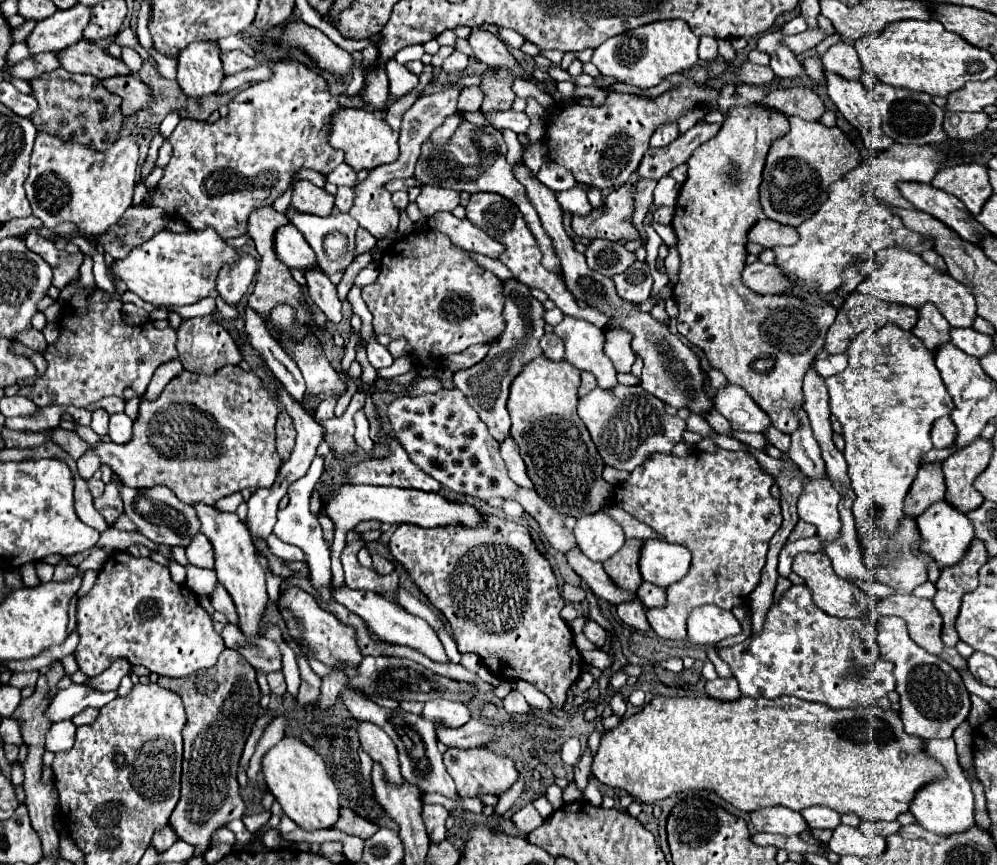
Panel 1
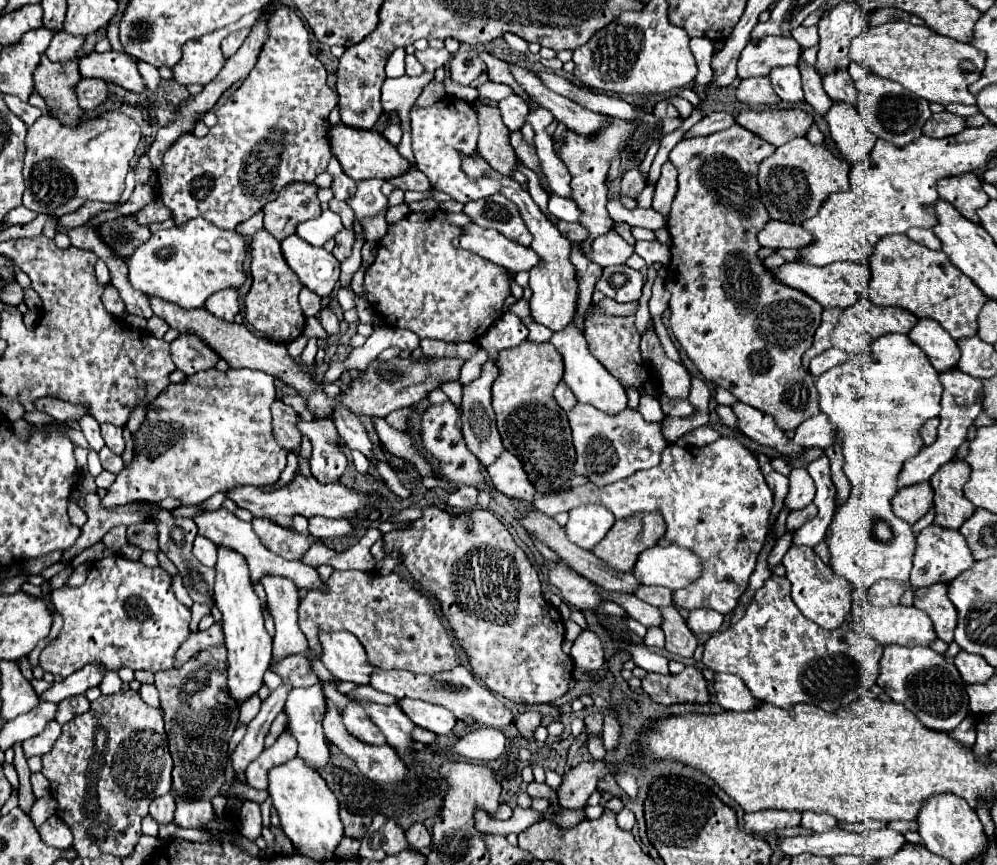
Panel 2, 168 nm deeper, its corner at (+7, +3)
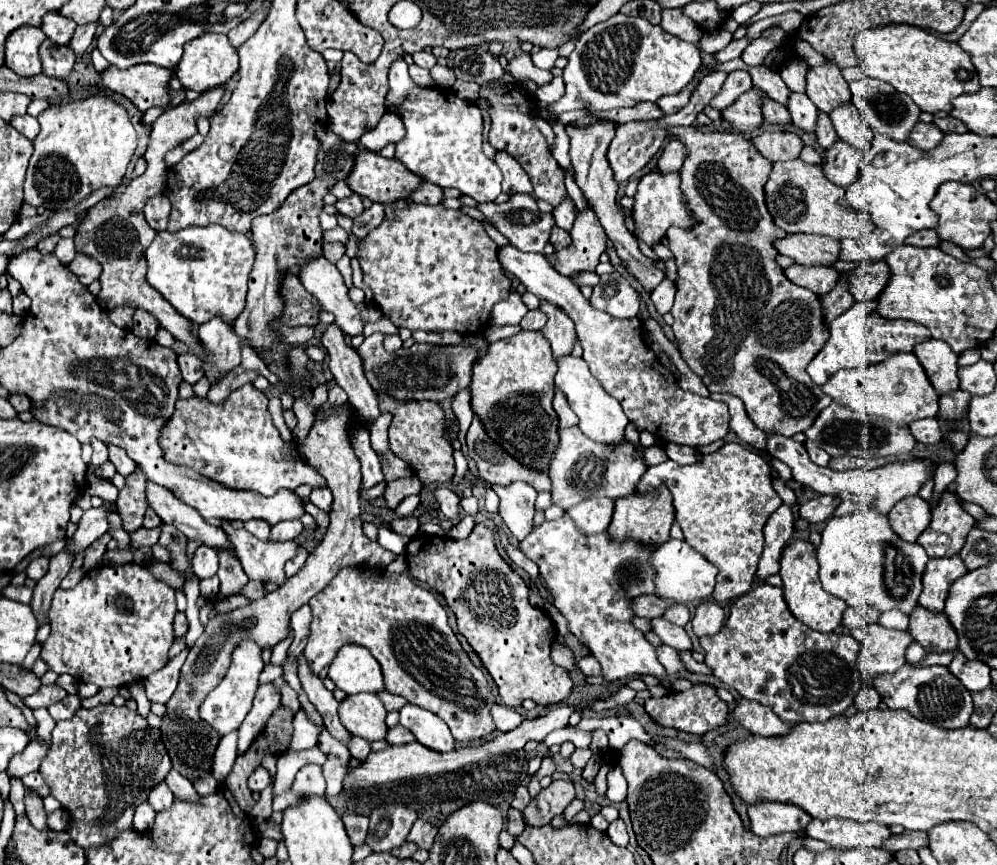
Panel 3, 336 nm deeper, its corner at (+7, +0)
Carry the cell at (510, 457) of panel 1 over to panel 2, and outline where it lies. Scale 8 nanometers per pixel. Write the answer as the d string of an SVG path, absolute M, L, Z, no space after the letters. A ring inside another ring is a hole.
M507 450L487 468L487 472L489 472L493 484L497 484L497 488L501 492L505 492L507 496L533 500L537 490L533 488L533 484L529 484L529 478L525 476L521 462Z

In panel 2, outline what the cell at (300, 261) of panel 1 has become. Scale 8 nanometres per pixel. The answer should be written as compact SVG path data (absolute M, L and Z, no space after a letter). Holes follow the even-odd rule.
M297 234L281 240L281 252L287 266L317 296L329 296L339 280L339 260L323 248L305 244Z

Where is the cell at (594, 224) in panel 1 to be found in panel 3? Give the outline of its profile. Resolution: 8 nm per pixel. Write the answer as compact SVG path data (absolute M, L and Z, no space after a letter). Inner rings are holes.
M553 227L549 241L551 241L551 245L555 247L555 251L565 249L565 247L569 247L569 233L563 231L563 229L559 229L559 227Z

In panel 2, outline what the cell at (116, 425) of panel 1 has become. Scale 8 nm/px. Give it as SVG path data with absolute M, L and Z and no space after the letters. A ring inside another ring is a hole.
M101 424L101 432L103 432L103 440L105 446L111 448L115 454L123 454L125 450L125 442L123 442L123 428L121 426L113 426L113 424Z

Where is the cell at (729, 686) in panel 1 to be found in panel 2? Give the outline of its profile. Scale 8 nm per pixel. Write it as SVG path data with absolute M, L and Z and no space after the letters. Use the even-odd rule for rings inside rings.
M715 672L713 690L719 706L725 710L743 712L743 710L753 710L759 704L759 700L749 694L743 680L727 672Z

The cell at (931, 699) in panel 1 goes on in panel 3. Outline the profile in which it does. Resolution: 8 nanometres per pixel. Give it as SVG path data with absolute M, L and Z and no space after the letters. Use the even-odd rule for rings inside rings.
M905 663L893 675L877 677L873 681L873 687L877 689L881 701L889 709L893 709L893 711L905 709L913 717L917 717L925 723L933 723L933 725L943 727L943 729L967 727L969 717L973 713L971 693L965 689L965 685L947 667L939 667L939 665L935 665L935 667L915 667L915 665Z

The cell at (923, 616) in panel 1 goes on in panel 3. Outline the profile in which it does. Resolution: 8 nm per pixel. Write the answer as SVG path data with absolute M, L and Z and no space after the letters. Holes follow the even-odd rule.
M873 623L869 629L869 643L861 647L857 665L861 669L863 681L873 683L877 675L893 675L899 667L905 665L905 649L909 643L907 631L893 631Z

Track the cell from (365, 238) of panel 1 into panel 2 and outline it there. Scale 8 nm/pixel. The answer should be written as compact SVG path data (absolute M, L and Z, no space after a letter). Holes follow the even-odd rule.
M343 230L341 234L337 234L335 236L335 250L333 250L333 256L339 260L339 262L343 262L343 260L347 260L349 256L351 256L351 250L353 250L353 244L355 244L355 232L353 230Z

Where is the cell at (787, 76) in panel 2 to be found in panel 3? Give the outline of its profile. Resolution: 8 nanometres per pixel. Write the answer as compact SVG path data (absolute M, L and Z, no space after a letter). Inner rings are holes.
M791 93L787 109L793 117L795 127L799 127L805 133L815 133L819 111L817 111L817 107L813 107L813 103L807 99L805 93Z

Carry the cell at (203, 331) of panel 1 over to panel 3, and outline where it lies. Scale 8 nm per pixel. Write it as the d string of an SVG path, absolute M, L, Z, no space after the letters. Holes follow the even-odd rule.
M193 353L187 355L179 355L179 369L181 369L181 377L185 383L195 385L203 375L201 375L201 359Z

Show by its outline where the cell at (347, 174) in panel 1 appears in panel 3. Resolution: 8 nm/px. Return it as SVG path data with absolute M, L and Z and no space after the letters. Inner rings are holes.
M351 195L351 197L347 197L347 199L341 199L341 201L337 201L335 207L337 207L339 213L343 213L343 215L347 215L347 217L351 217L351 219L359 217L359 215L363 213L363 209L365 209L359 195Z

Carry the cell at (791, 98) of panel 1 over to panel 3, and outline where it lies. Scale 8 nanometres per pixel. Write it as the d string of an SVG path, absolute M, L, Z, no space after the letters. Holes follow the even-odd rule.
M773 131L773 133L763 133L759 137L753 139L753 145L757 147L757 151L767 157L769 161L789 161L789 159L797 159L803 143L799 139L799 135L795 133L783 133L783 131Z

